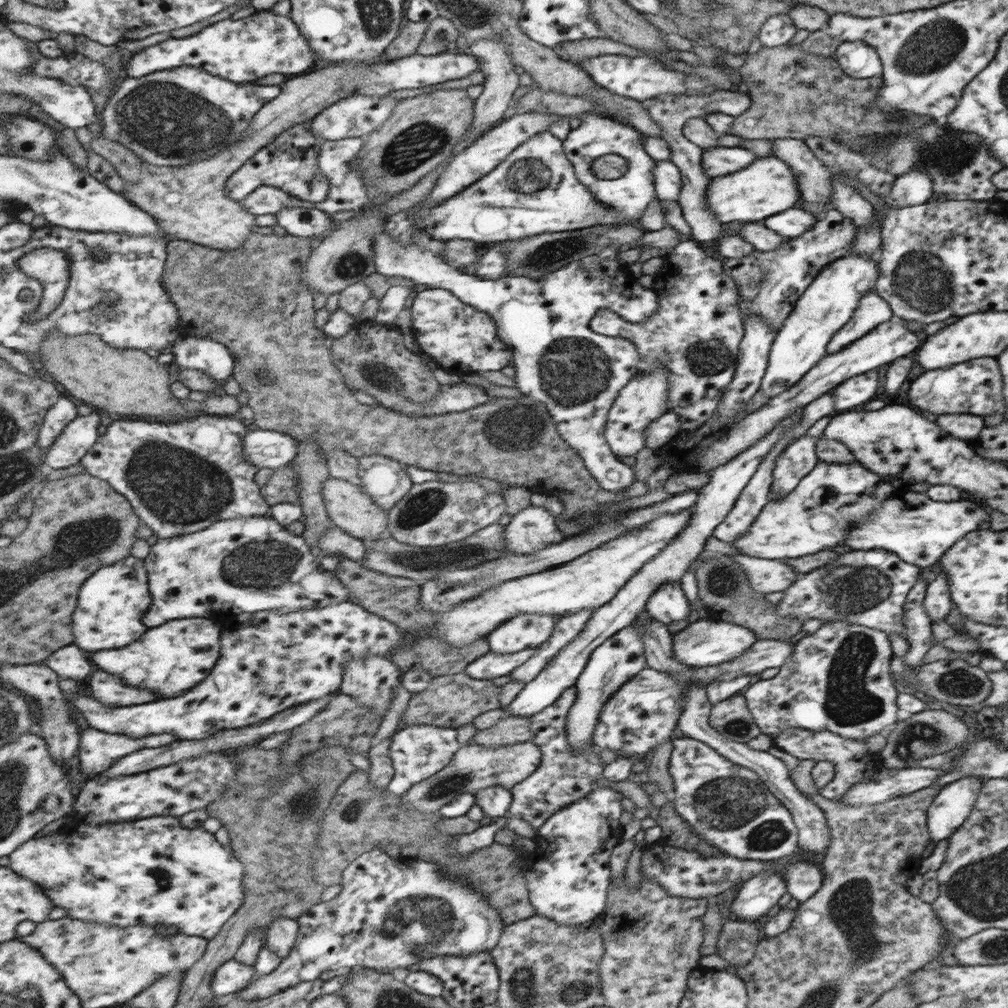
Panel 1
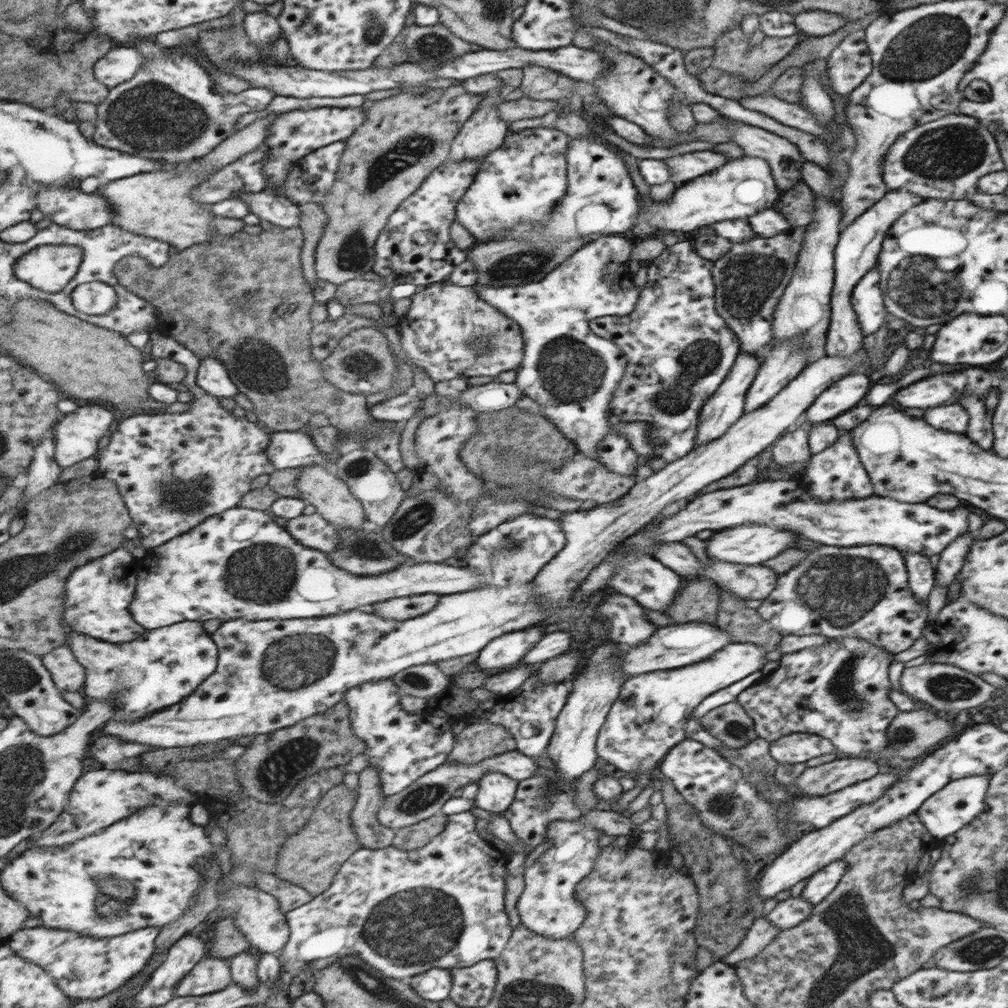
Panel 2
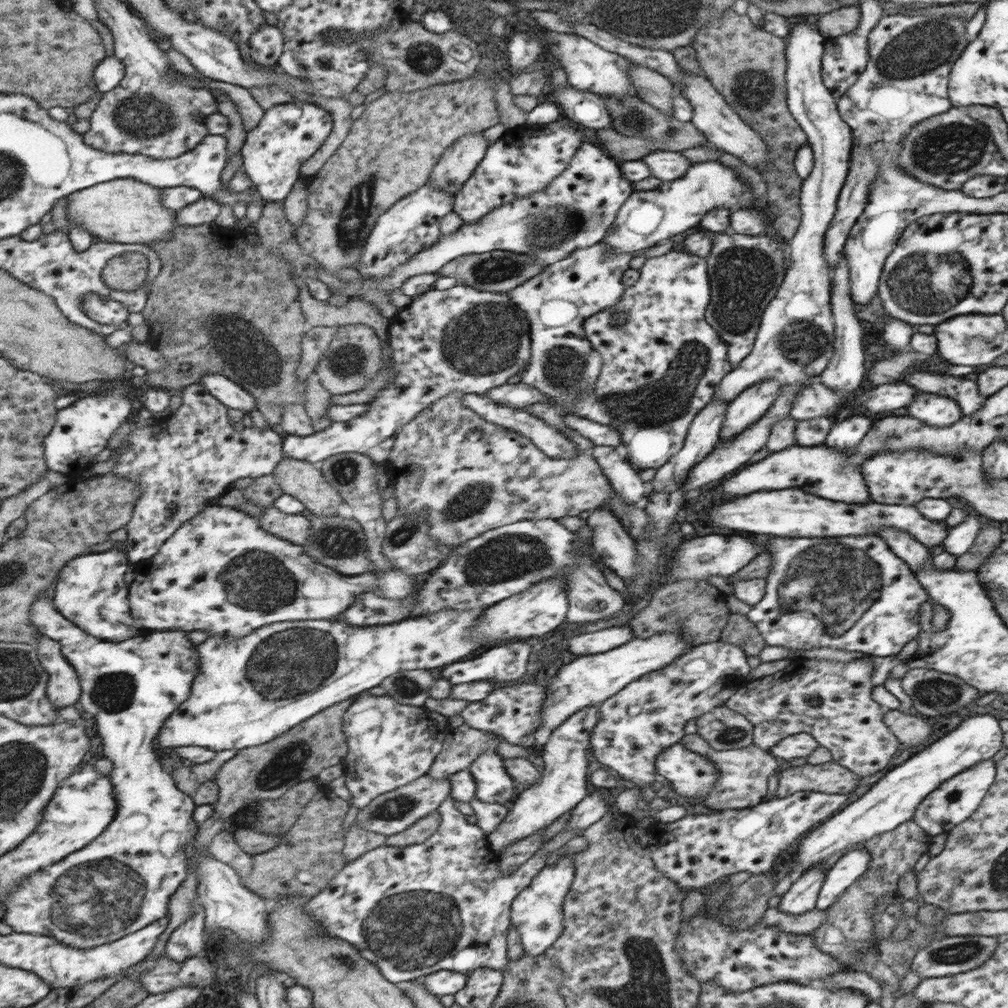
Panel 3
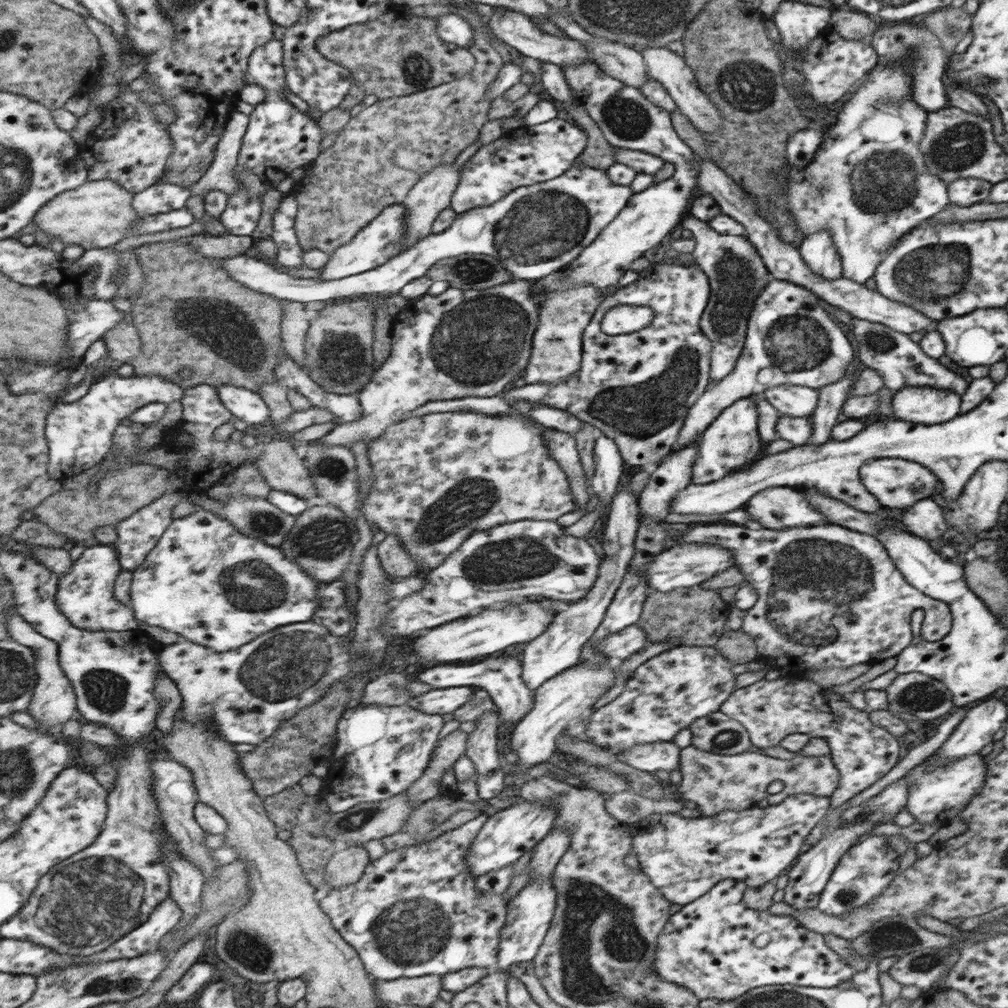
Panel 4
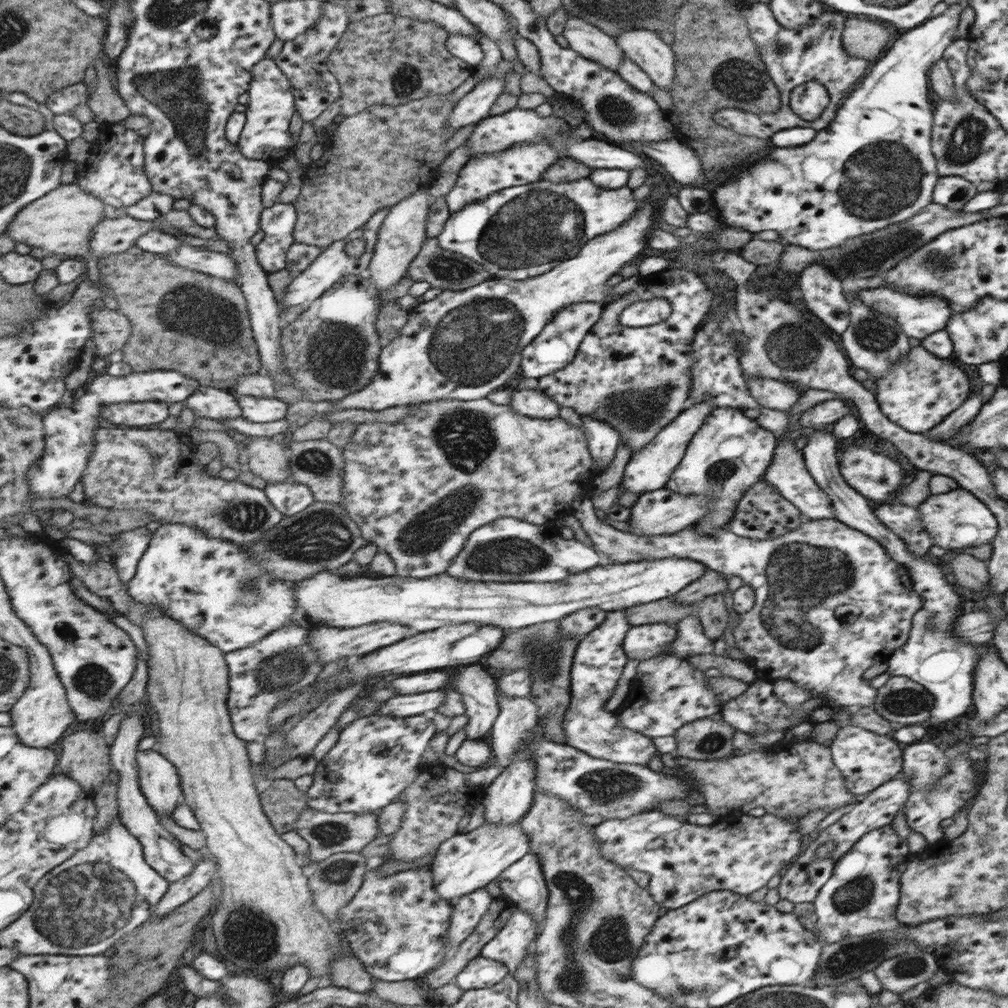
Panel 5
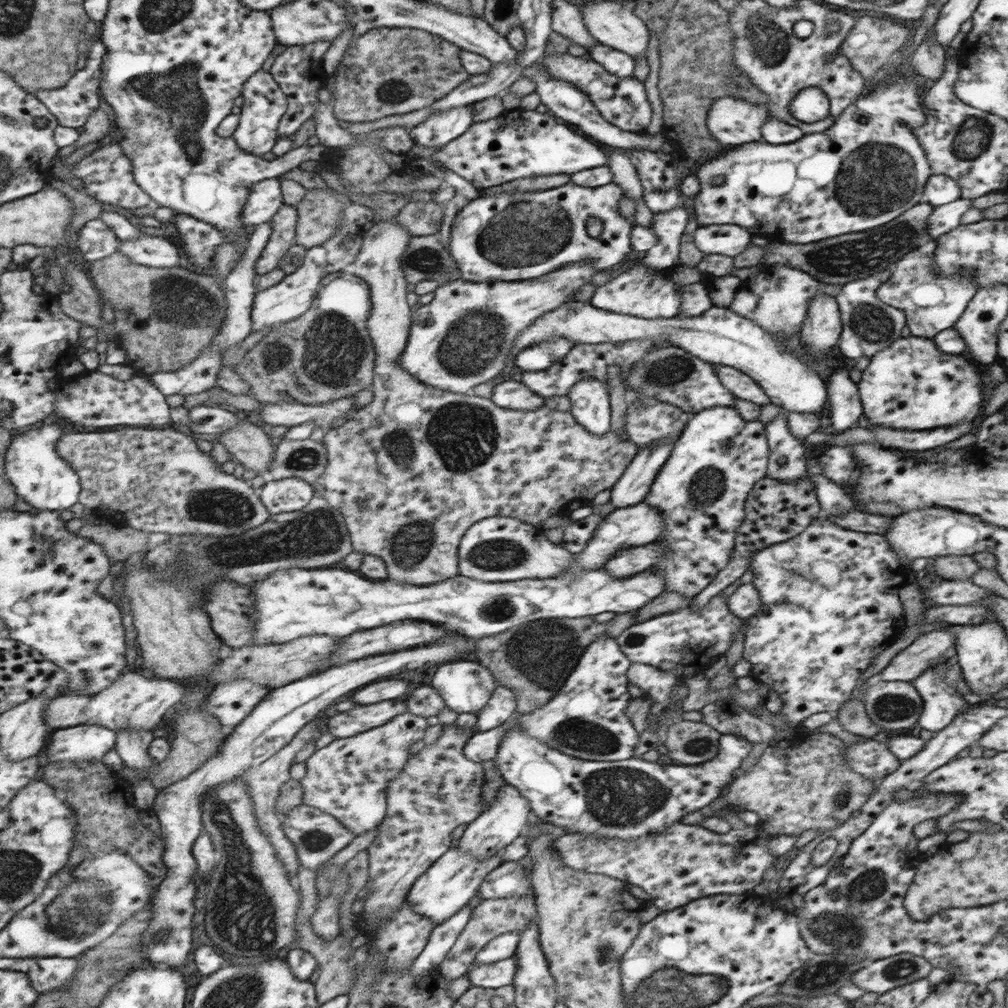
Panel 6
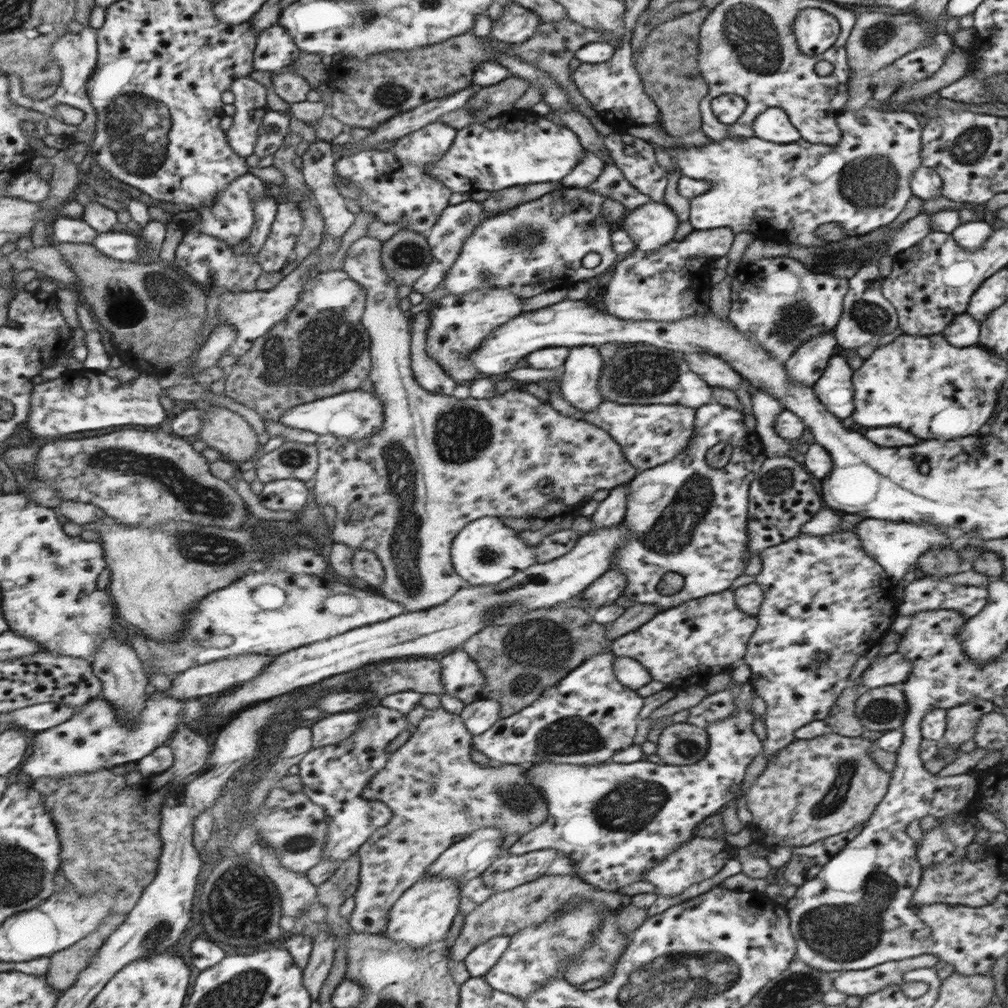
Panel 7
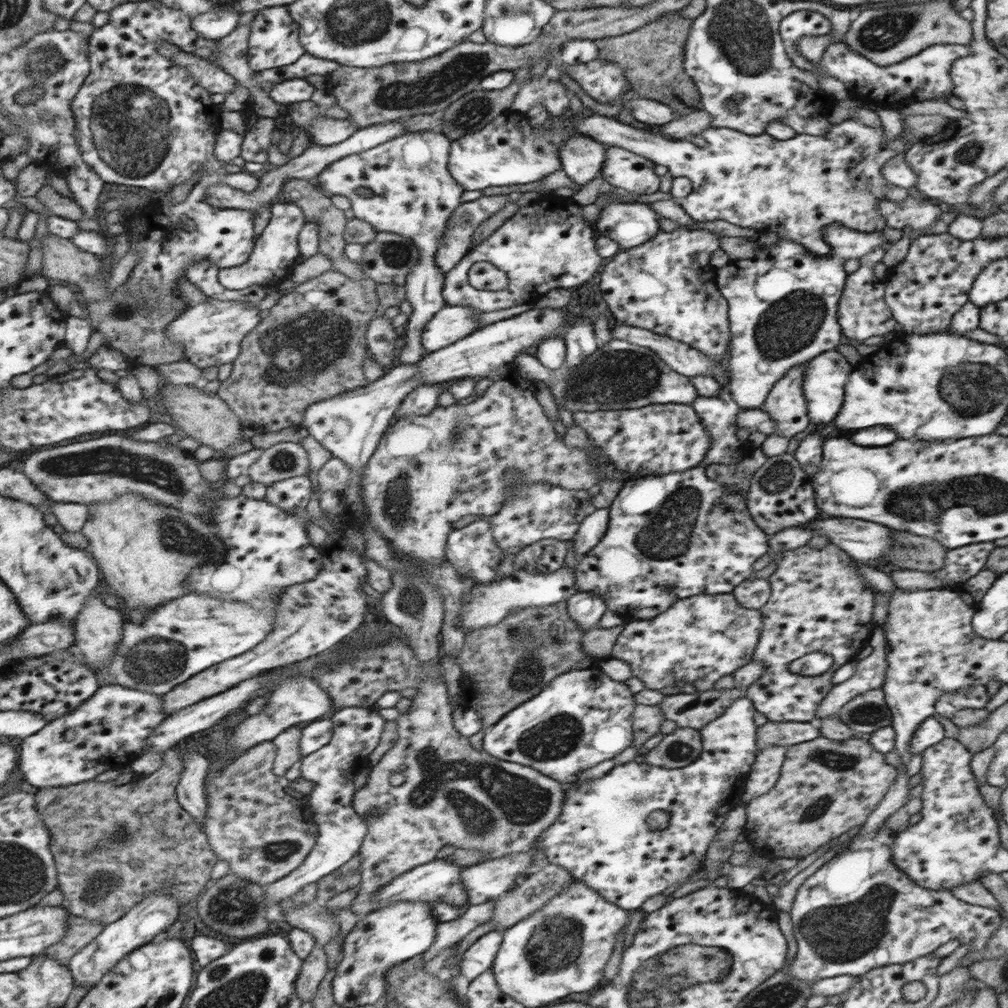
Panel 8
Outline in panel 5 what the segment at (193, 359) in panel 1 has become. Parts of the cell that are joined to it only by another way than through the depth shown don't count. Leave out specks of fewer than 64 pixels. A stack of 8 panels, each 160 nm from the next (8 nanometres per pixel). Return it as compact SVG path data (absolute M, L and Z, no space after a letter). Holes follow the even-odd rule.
M236 393L235 396L242 406L242 416L254 423L283 420L289 410L289 403L277 398L257 398Z

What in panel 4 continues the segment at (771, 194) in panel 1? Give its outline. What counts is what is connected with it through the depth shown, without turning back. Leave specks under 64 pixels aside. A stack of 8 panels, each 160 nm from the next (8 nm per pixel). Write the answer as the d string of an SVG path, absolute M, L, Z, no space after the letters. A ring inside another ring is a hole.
M583 62L581 66L573 68L562 68L562 73L577 104L587 111L588 117L595 121L603 138L611 146L639 150L655 155L665 163L674 164L673 174L669 178L635 193L622 212L564 268L562 277L566 282L579 286L590 284L600 290L603 298L611 297L620 288L617 280L625 270L629 270L629 264L641 257L645 250L657 246L663 236L677 228L682 218L689 214L690 202L704 192L696 185L697 167L693 163L694 154L675 134L669 112L648 102L640 90L606 76L592 62Z

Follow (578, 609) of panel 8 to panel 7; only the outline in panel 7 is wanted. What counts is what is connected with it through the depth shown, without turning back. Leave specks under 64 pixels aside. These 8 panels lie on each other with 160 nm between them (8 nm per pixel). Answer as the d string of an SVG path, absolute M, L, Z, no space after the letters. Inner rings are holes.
M607 570L598 581L583 590L584 599L592 604L593 610L609 606L620 596L625 585L625 577L619 571Z

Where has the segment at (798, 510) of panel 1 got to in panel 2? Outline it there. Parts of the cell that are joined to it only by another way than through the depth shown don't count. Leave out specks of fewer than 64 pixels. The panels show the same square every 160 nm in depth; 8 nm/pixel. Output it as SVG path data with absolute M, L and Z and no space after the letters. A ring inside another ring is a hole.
M849 431L840 432L833 445L812 454L805 466L803 475L796 480L799 486L807 490L803 492L809 498L817 498L823 502L833 502L833 500L837 502L845 498L863 499L875 496L873 486L870 485L870 477L858 458L855 442L852 441L852 434ZM745 523L731 529L717 531L713 534L713 536L706 540L707 548L705 548L705 554L707 559L711 559L711 561L731 563L733 565L759 565L761 562L765 562L765 560L775 558L779 552L789 550L789 546L797 540L795 536L797 536L795 533L777 529L777 527L769 528L769 526Z

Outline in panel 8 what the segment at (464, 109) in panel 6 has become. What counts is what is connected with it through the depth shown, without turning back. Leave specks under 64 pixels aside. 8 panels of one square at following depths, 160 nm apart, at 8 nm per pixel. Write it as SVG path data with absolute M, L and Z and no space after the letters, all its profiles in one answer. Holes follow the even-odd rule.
M437 130L407 132L376 146L376 148L371 148L371 150L341 158L341 160L327 166L325 171L318 176L318 182L322 184L324 190L345 196L350 200L356 218L365 220L377 232L397 233L405 239L408 238L417 247L419 258L416 265L410 268L404 280L406 292L404 300L411 305L412 311L408 316L407 326L405 326L405 345L399 355L399 362L403 365L416 363L427 353L420 345L420 334L425 329L426 322L444 306L443 296L441 296L441 284L444 284L444 280L443 276L439 276L442 270L439 270L436 265L434 254L438 250L444 229L447 228L448 218L462 204L460 196L463 192L463 186L456 182L450 174L448 167L449 152L450 141L447 140L445 134ZM359 188L369 188L371 196L359 194ZM420 384L416 386L399 404L399 410L393 421L400 416L420 414L423 416L436 407L437 396L444 391L444 384Z

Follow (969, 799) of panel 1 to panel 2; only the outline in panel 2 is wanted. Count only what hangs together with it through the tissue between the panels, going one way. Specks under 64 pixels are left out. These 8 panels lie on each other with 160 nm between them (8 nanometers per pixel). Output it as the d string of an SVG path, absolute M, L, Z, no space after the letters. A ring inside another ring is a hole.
M979 774L959 778L945 784L937 792L928 796L916 810L918 821L926 828L926 831L939 842L946 836L957 832L962 826L969 824L976 816L986 808L986 790L992 776Z

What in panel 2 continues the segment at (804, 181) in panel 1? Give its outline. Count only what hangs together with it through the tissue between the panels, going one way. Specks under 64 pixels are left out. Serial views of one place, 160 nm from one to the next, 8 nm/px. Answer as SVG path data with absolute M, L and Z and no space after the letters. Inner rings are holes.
M739 123L734 126L730 141L741 148L743 157L763 159L763 161L767 163L767 167L771 168L770 174L773 175L774 182L777 183L777 187L782 192L791 188L797 181L802 180L802 178L800 178L800 170L804 160L798 148L794 144L791 144L786 138L777 136L759 127Z

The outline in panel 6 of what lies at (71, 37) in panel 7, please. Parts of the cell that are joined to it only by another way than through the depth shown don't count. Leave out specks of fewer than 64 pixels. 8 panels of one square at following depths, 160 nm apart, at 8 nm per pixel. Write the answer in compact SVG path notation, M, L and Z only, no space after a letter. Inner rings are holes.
M94 40L91 43L90 54L85 68L76 72L75 78L65 87L56 90L39 90L32 92L34 96L43 102L49 110L58 118L61 126L79 128L85 127L90 116L103 104L101 82L103 82L103 58L107 56L107 46L101 40Z

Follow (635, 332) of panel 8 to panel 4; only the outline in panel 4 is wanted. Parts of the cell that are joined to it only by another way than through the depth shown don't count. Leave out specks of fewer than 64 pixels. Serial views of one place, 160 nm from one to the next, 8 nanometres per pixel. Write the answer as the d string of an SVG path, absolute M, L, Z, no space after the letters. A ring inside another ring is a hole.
M777 385L760 394L779 414L806 417L816 407L818 391L815 388L795 385Z

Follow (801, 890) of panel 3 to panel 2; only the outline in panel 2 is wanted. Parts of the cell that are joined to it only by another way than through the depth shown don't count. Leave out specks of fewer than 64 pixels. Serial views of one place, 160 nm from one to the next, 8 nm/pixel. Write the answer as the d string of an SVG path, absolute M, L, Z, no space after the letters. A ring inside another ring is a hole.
M800 895L788 897L779 901L774 908L766 914L768 921L780 931L797 926L810 915L812 904Z

